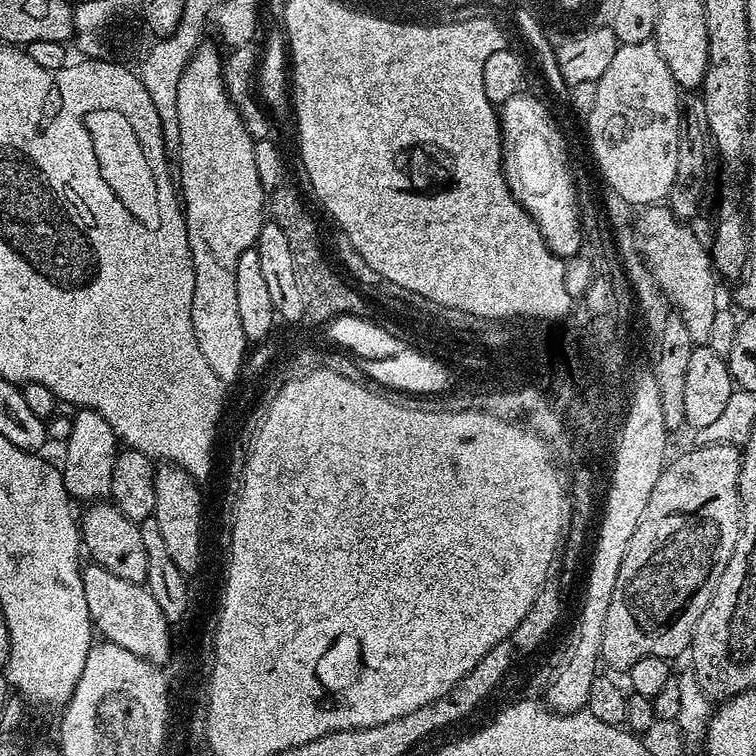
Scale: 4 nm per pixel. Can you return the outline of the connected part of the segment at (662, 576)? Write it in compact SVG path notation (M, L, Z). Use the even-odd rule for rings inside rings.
M704 444L701 448L692 448L689 452L681 454L677 460L669 459L661 470L661 477L650 493L650 500L630 537L629 546L622 557L622 564L618 569L618 583L614 585L614 594L610 594L610 614L606 622L606 630L602 634L602 650L600 651L603 663L612 668L626 670L638 662L638 658L657 656L669 662L675 661L675 656L680 656L689 651L692 646L694 626L698 626L698 618L702 618L702 610L710 606L710 598L718 586L718 578L722 578L722 570L726 570L726 562L734 554L734 546L740 537L742 517L740 514L740 457L741 449L732 444Z

